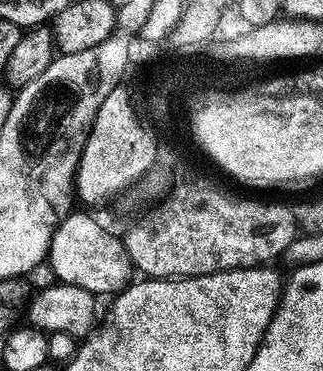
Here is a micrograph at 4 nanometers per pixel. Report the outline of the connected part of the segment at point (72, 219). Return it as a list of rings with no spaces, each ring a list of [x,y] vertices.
[[[70,212],[59,221],[54,227],[54,235],[50,241],[50,252],[48,255],[48,263],[50,262],[50,270],[55,274],[57,281],[63,286],[75,286],[76,288],[84,288],[89,294],[101,296],[113,296],[119,294],[121,290],[125,290],[132,281],[132,267],[130,257],[126,254],[126,247],[123,239],[118,238],[110,230],[105,230],[96,219],[93,213],[82,212],[86,214],[74,214]]]

